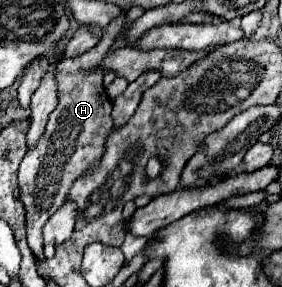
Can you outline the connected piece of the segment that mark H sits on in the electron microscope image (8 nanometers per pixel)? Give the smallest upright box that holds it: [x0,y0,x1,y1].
[19,16,125,262]

